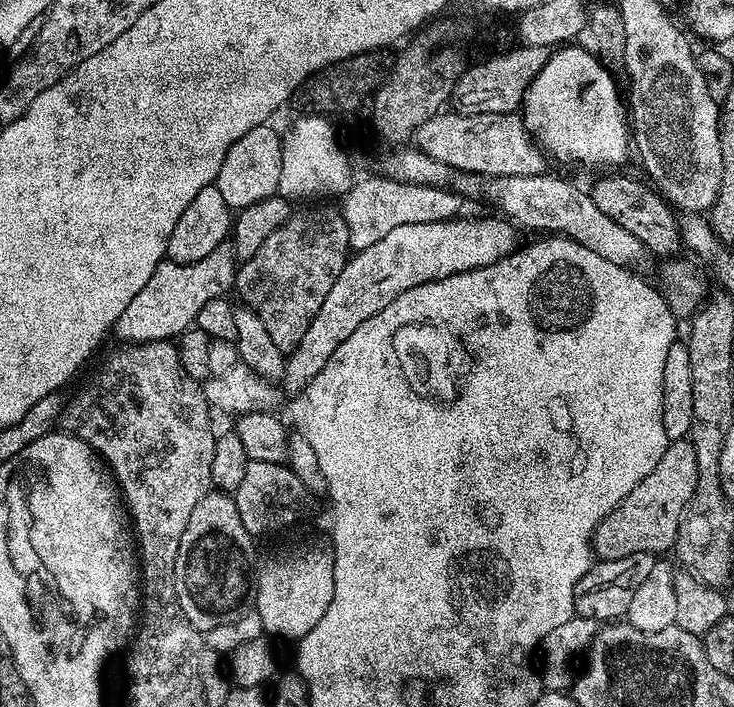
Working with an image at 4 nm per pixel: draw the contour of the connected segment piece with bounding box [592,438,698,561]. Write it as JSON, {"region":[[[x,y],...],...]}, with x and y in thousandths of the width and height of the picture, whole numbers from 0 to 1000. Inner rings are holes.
{"region":[[[941,621],[917,622],[896,648],[896,659],[853,699],[853,704],[807,752],[807,779],[813,793],[853,789],[853,784],[887,781],[905,784],[921,767],[926,737],[937,720],[951,682],[951,648],[946,648]]]}

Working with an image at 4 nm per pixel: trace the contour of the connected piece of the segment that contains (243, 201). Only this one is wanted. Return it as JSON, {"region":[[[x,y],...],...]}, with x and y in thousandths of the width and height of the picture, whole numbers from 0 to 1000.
{"region":[[[354,175],[341,184],[341,190],[330,190],[330,195],[313,207],[313,218],[308,218],[308,229],[302,229],[302,240],[297,240],[293,257],[297,274],[302,274],[311,294],[326,297],[346,291],[346,286],[357,286],[357,280],[377,276],[384,242],[383,199],[381,187],[376,188],[365,175]]]}

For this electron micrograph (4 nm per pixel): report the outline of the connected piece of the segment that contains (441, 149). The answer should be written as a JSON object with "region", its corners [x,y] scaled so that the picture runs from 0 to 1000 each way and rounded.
{"region":[[[605,156],[591,163],[563,188],[565,208],[593,228],[629,243],[654,249],[734,249],[745,238],[745,222],[703,158],[689,161],[624,163]]]}

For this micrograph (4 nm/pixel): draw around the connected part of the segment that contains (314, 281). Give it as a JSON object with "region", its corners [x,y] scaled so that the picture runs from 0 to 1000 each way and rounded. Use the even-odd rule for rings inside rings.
{"region":[[[433,291],[416,293],[420,294],[416,300],[399,298],[396,308],[351,348],[351,359],[322,380],[320,417],[332,423],[331,434],[346,438],[357,450],[373,489],[388,501],[398,499],[411,484],[417,461],[439,438],[450,405],[466,388],[477,361],[467,298],[428,293]]]}

